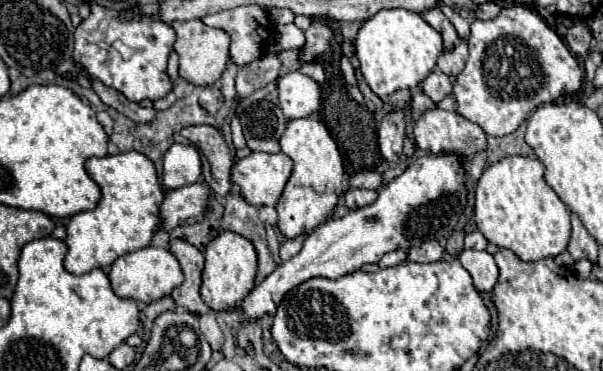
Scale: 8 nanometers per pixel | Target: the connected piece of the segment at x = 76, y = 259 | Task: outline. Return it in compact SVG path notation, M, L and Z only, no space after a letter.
M122 152L116 156L90 158L86 162L86 170L100 186L102 198L94 210L74 214L66 226L68 254L64 268L72 274L86 274L94 268L110 268L116 258L150 246L152 236L162 224L160 204L164 200L164 192L150 158L140 152Z

